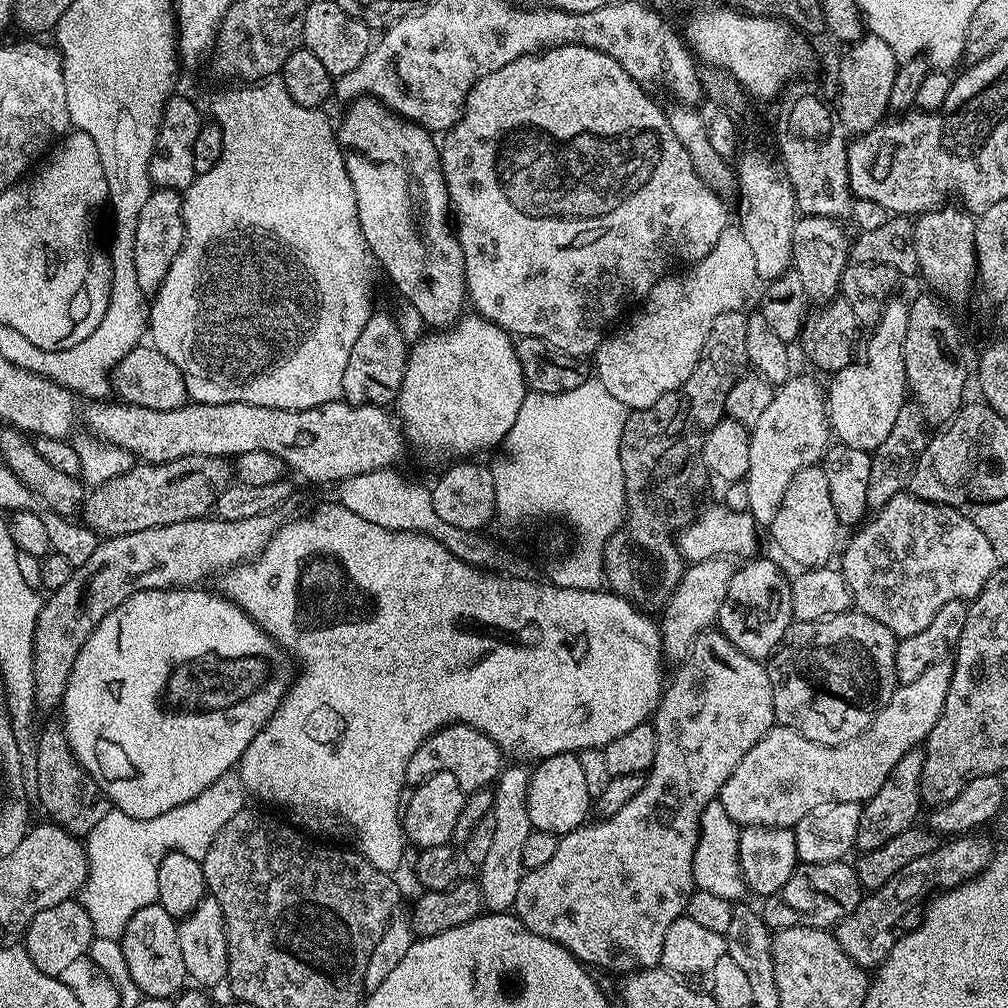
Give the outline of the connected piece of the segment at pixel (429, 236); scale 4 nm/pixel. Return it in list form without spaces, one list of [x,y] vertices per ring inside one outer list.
[[[375,98],[353,100],[347,105],[347,108],[348,113],[341,118],[340,124],[338,120],[338,139],[340,141],[340,149],[344,152],[346,174],[350,174],[350,182],[354,186],[354,202],[358,206],[358,222],[362,226],[362,234],[366,238],[368,248],[373,254],[375,263],[379,265],[379,267],[381,264],[381,266],[388,271],[388,276],[392,279],[393,286],[405,296],[403,299],[416,307],[425,325],[432,330],[447,330],[451,328],[462,315],[462,309],[460,309],[460,307],[466,304],[468,287],[466,286],[466,278],[464,277],[466,274],[466,266],[462,258],[462,246],[458,242],[453,221],[450,219],[448,191],[446,190],[444,175],[440,169],[440,150],[437,141],[434,139],[433,133],[429,132],[428,129],[397,116],[392,109],[384,107],[384,105]]]

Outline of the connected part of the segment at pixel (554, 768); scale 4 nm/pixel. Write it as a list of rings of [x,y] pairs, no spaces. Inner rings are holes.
[[[570,752],[554,754],[531,769],[528,778],[528,817],[535,831],[549,832],[559,837],[573,832],[589,819],[588,808],[590,812],[593,800],[594,797],[586,790],[579,755]]]

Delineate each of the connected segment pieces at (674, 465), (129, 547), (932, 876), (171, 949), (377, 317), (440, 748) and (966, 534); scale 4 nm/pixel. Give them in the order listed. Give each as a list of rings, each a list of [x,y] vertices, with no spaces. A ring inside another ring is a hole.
[[[743,311],[722,313],[714,318],[714,326],[710,326],[710,335],[706,337],[706,346],[702,346],[702,354],[698,366],[694,366],[694,374],[686,378],[686,382],[677,392],[658,398],[654,406],[629,411],[628,421],[622,430],[620,461],[622,474],[625,475],[627,514],[624,523],[604,546],[604,577],[611,591],[632,601],[637,608],[649,614],[655,613],[655,608],[656,611],[663,609],[684,573],[686,561],[673,537],[671,540],[669,536],[672,525],[681,523],[680,517],[690,502],[689,490],[698,478],[700,448],[706,434],[724,416],[726,394],[730,394],[734,382],[745,375],[749,367],[746,358],[747,325],[748,316]]]
[[[289,498],[280,505],[279,508],[270,510],[266,514],[258,514],[254,518],[242,518],[241,520],[222,520],[219,518],[201,518],[198,520],[187,520],[186,522],[174,522],[170,526],[162,526],[161,528],[151,528],[150,530],[134,530],[134,534],[122,534],[121,536],[109,536],[101,539],[96,545],[94,554],[90,554],[87,562],[82,562],[82,566],[72,569],[70,578],[65,582],[59,590],[54,590],[41,603],[40,613],[38,614],[38,622],[34,626],[34,690],[36,691],[36,707],[44,710],[44,708],[52,708],[61,703],[64,699],[64,691],[66,690],[66,682],[70,678],[70,670],[74,666],[74,662],[78,658],[78,654],[82,650],[82,646],[86,646],[86,642],[90,638],[90,634],[94,634],[94,630],[102,622],[102,618],[106,618],[106,614],[110,614],[118,606],[122,606],[122,602],[126,602],[134,594],[139,592],[149,592],[155,588],[191,588],[193,586],[203,585],[203,580],[208,580],[212,575],[223,574],[230,568],[236,567],[238,564],[246,564],[250,560],[255,560],[257,556],[262,554],[262,550],[270,542],[270,538],[277,530],[284,527],[289,520],[297,515],[295,499]]]
[[[965,834],[949,839],[922,858],[914,858],[914,862],[910,862],[910,866],[902,866],[902,870],[898,870],[898,874],[894,874],[894,878],[890,878],[886,886],[869,891],[858,907],[845,920],[835,925],[836,941],[856,963],[857,968],[879,968],[904,934],[913,932],[919,926],[933,894],[957,888],[960,883],[973,880],[987,868],[994,855],[993,837],[980,835],[984,834]]]
[[[148,902],[137,907],[134,918],[126,922],[126,930],[120,935],[128,980],[136,983],[137,990],[145,997],[166,1000],[175,997],[185,987],[188,971],[186,962],[182,962],[182,946],[178,946],[177,923],[177,917],[166,914],[159,902]]]
[[[373,311],[372,317],[362,326],[358,342],[346,358],[346,374],[342,374],[343,399],[350,404],[375,404],[388,406],[396,399],[402,386],[406,362],[410,351],[409,341],[400,329],[400,321],[388,312]]]
[[[449,724],[446,728],[439,728],[432,736],[428,736],[410,754],[410,762],[406,762],[405,781],[409,785],[420,784],[426,778],[430,778],[439,772],[454,774],[458,778],[460,788],[466,794],[487,789],[495,781],[502,771],[502,753],[500,748],[486,734],[482,734],[477,728],[471,728],[468,724]]]
[[[907,490],[890,498],[856,531],[860,530],[853,534],[852,541],[845,548],[843,545],[839,571],[844,573],[844,580],[852,592],[853,605],[870,618],[882,622],[882,626],[890,629],[897,638],[926,630],[926,626],[934,622],[934,614],[938,614],[946,602],[975,600],[998,567],[990,538],[986,538],[986,534],[982,534],[982,530],[978,530],[970,518],[945,504],[926,502]]]

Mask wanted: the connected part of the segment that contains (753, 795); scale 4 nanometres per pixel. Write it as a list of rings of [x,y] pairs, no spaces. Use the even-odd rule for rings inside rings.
[[[941,662],[930,666],[930,670],[926,670],[918,682],[900,684],[886,706],[880,708],[872,725],[862,735],[844,744],[810,742],[793,728],[773,726],[765,736],[758,738],[758,742],[754,742],[754,746],[750,746],[750,750],[746,750],[746,758],[742,758],[734,774],[726,778],[718,797],[721,806],[737,826],[763,825],[765,828],[791,829],[799,820],[806,818],[810,810],[818,810],[818,806],[823,804],[854,802],[863,805],[874,794],[878,794],[878,790],[882,790],[882,782],[886,782],[890,770],[898,766],[898,758],[927,740],[930,730],[934,730],[934,722],[938,722],[942,714],[951,681],[951,663]]]

